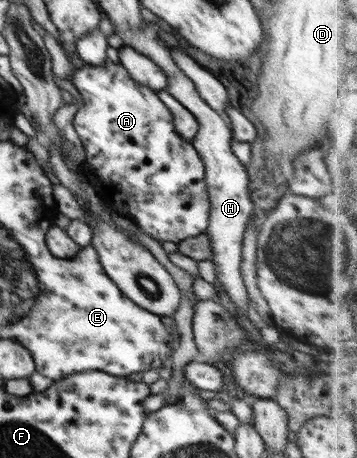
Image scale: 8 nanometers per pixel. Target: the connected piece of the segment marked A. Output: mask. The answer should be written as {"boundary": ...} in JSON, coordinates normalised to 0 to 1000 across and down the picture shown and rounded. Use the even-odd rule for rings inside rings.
{"boundary":[[[303,127],[286,142],[241,140],[235,146],[224,146],[224,151],[210,151],[199,177],[232,214],[232,229],[221,234],[213,251],[207,251],[202,269],[241,332],[235,360],[258,365],[258,369],[286,386],[294,410],[283,428],[300,456],[319,469],[333,463],[353,467],[359,474],[370,476],[387,498],[445,531],[471,526],[499,535],[504,526],[527,522],[527,517],[546,517],[549,513],[574,509],[583,496],[583,480],[588,478],[588,434],[583,434],[583,413],[577,413],[577,400],[571,395],[571,356],[566,356],[549,323],[493,288],[482,245],[465,234],[462,225],[454,225],[440,201],[375,177],[342,140],[322,140]]]}

